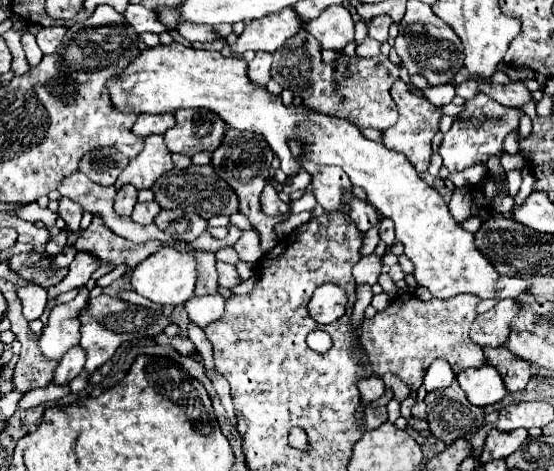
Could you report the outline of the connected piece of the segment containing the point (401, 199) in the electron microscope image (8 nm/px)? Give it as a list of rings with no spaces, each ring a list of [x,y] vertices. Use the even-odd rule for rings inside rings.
[[[181,43],[171,45],[157,45],[141,51],[127,69],[117,77],[107,81],[107,91],[111,95],[111,103],[117,111],[131,111],[131,113],[173,113],[175,109],[189,109],[189,107],[203,107],[213,113],[217,113],[221,119],[225,119],[227,125],[239,129],[239,131],[255,131],[263,135],[273,149],[273,153],[281,161],[281,169],[285,175],[293,177],[305,161],[315,161],[323,165],[337,165],[341,167],[353,185],[359,185],[367,191],[369,203],[383,213],[383,217],[393,219],[395,223],[395,235],[405,245],[405,255],[413,263],[413,277],[419,285],[427,287],[433,297],[437,299],[451,299],[461,293],[477,295],[479,299],[513,299],[519,307],[523,307],[521,295],[529,293],[531,283],[527,283],[521,277],[505,277],[495,271],[495,267],[489,263],[489,259],[479,253],[473,241],[473,233],[465,231],[461,223],[453,219],[453,215],[447,209],[447,203],[443,197],[423,179],[417,175],[415,167],[407,161],[407,157],[399,151],[387,149],[383,143],[369,141],[363,137],[363,133],[351,123],[345,123],[343,119],[335,119],[323,113],[309,113],[303,105],[285,107],[281,103],[279,95],[271,95],[265,87],[255,87],[247,79],[247,61],[243,57],[223,57],[219,51],[199,51],[193,47],[185,47]],[[285,137],[293,137],[297,141],[303,141],[303,153],[301,157],[293,157],[291,149],[285,141]]]

